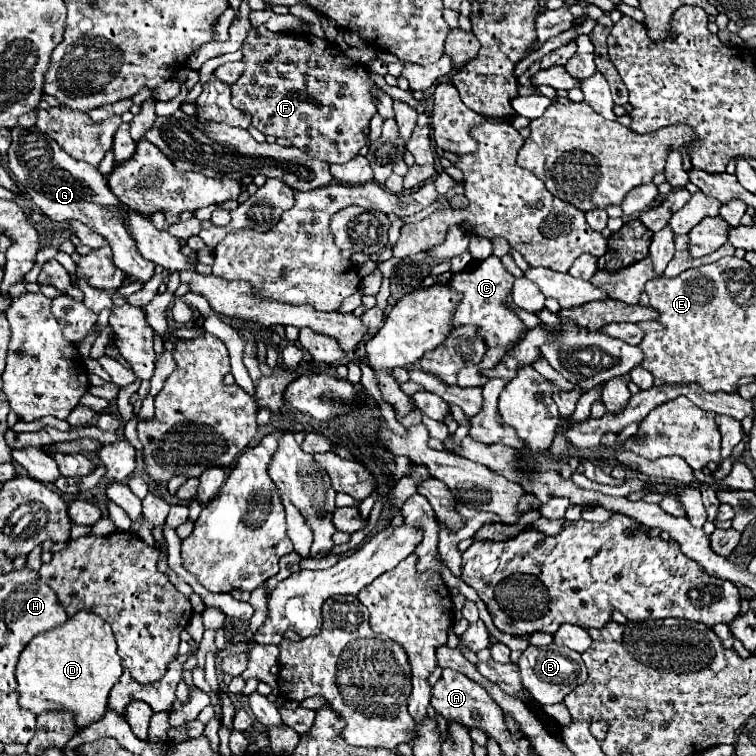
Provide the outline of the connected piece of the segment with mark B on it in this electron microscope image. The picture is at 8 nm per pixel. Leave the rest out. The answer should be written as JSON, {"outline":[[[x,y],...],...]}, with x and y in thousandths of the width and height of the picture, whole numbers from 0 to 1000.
{"outline":[[[698,854],[698,860],[690,865],[688,870],[688,894],[690,894],[690,905],[693,910],[704,918],[704,923],[714,931],[738,931],[749,923],[749,918],[754,918],[762,907],[775,902],[775,881],[767,870],[765,862],[746,857],[746,854]]]}

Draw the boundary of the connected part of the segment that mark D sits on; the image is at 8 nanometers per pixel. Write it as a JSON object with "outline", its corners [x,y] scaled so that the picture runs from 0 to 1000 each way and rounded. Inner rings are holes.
{"outline":[[[103,810],[95,817],[90,817],[82,828],[50,839],[26,865],[24,881],[21,881],[21,899],[24,899],[24,931],[42,944],[56,944],[56,942],[69,942],[69,939],[82,939],[82,942],[95,942],[98,955],[103,963],[114,963],[122,955],[130,955],[140,937],[143,937],[143,918],[148,907],[156,902],[161,894],[161,870],[153,862],[153,847],[146,833],[146,828],[127,815],[124,810]]]}

